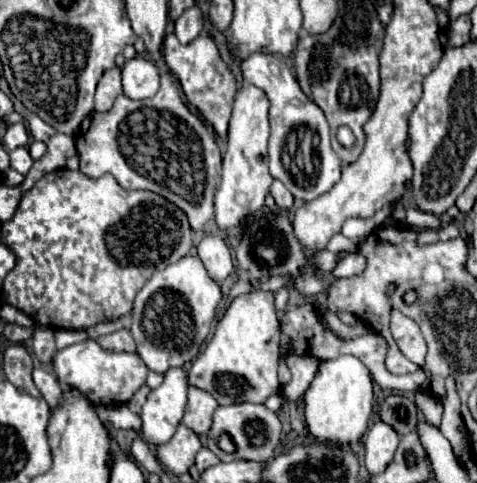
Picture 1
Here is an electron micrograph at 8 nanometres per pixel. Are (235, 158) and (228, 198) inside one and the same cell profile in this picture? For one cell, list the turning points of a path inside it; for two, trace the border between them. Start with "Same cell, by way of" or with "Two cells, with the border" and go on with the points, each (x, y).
Same cell, by way of (230, 178)

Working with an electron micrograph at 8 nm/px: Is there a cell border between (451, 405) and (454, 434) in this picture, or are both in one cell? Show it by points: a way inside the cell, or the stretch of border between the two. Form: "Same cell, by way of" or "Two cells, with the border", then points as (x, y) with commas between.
Same cell, by way of (449, 420)

